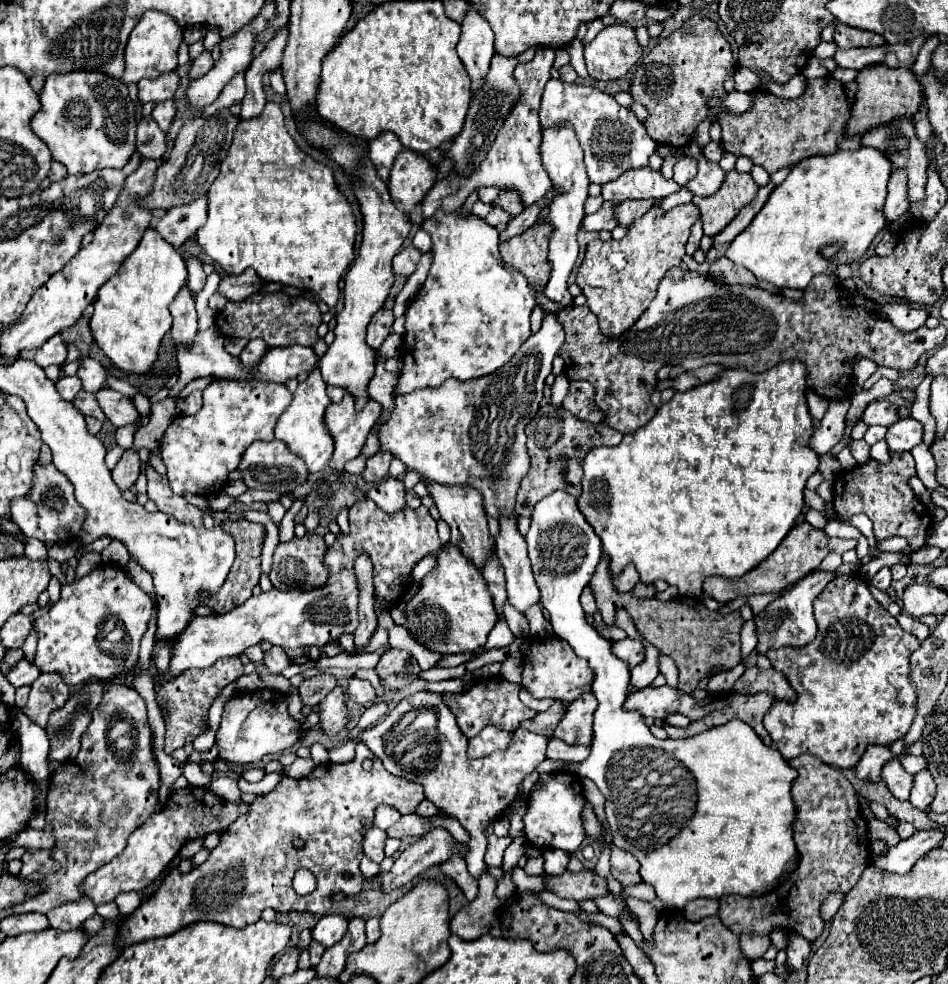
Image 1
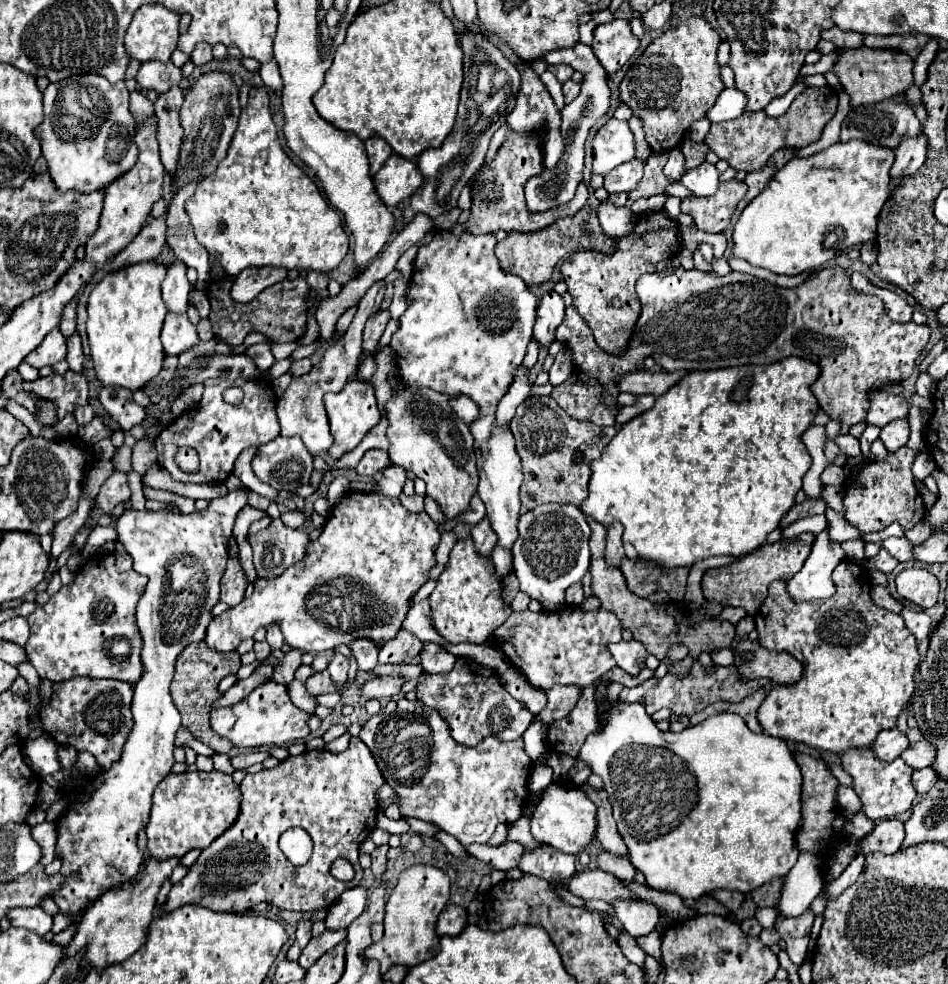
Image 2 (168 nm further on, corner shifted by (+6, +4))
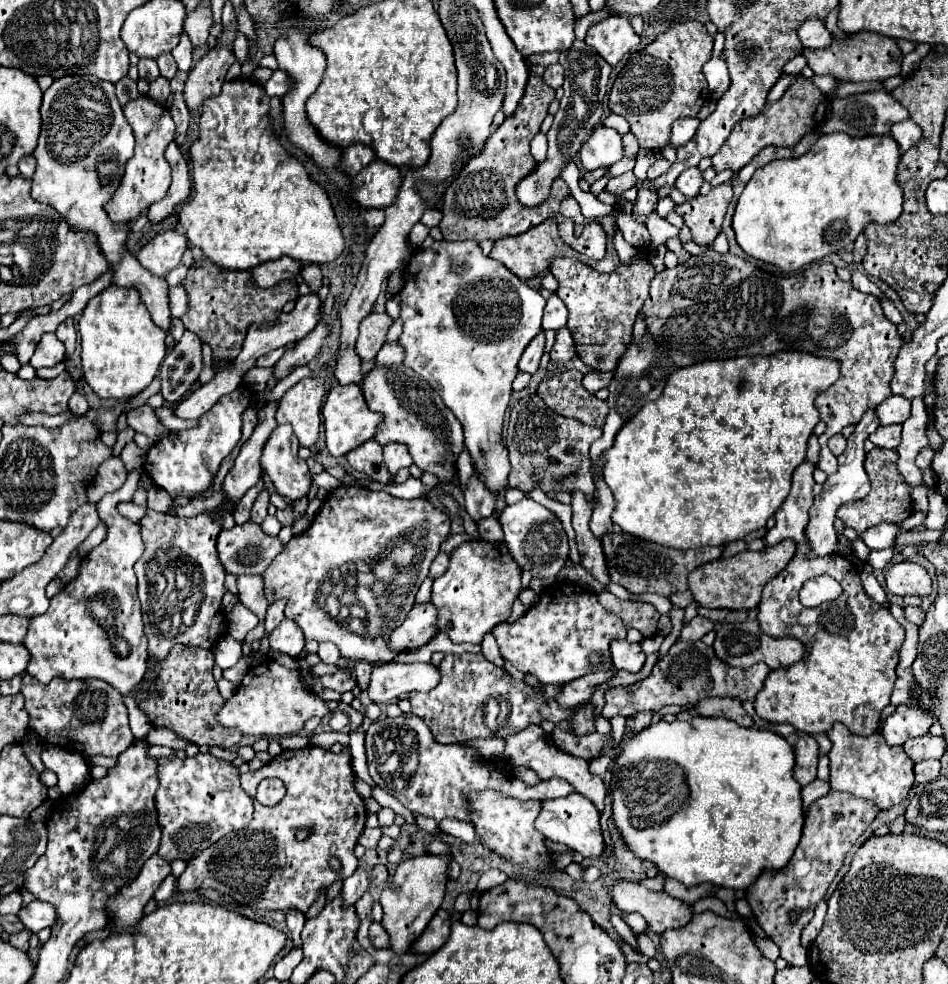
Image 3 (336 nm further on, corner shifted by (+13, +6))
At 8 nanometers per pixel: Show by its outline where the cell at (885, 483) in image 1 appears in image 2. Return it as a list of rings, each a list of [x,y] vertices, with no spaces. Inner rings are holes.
[[[908,446],[898,448],[896,452],[890,452],[880,462],[868,462],[858,472],[858,486],[846,486],[844,490],[844,508],[846,508],[846,520],[854,524],[860,532],[878,532],[892,522],[898,522],[902,530],[914,528],[918,522],[926,518],[926,508],[922,502],[922,496],[918,494],[914,486],[912,476],[912,462],[916,458],[916,452]]]

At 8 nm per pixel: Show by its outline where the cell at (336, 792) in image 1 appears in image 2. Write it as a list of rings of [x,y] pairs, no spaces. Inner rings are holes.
[[[352,738],[348,750],[344,750],[342,754],[332,754],[328,750],[302,752],[300,756],[290,756],[272,770],[264,768],[256,774],[246,774],[246,778],[240,784],[242,802],[236,822],[208,848],[204,848],[198,860],[190,866],[188,874],[178,884],[172,886],[168,900],[162,904],[162,912],[174,912],[176,908],[186,904],[200,904],[216,912],[242,914],[260,902],[274,904],[280,910],[298,910],[298,912],[316,912],[328,908],[332,902],[338,900],[338,896],[344,890],[358,886],[358,882],[362,880],[358,846],[368,838],[370,830],[374,830],[376,808],[378,808],[376,792],[382,784],[384,776],[378,770],[378,764],[374,762],[374,756],[370,754],[368,746],[360,738]],[[292,826],[304,828],[314,842],[314,852],[304,866],[294,866],[278,848],[280,834]],[[328,858],[346,858],[354,866],[356,876],[350,882],[336,880],[330,874],[330,864],[334,860]]]

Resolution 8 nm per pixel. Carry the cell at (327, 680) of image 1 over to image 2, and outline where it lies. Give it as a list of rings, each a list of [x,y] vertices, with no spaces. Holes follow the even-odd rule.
[[[322,670],[322,672],[316,672],[312,674],[306,682],[304,682],[306,690],[310,696],[318,696],[318,694],[324,694],[324,692],[334,692],[336,686],[330,682],[330,674],[328,670]]]

